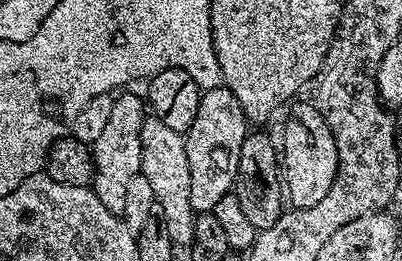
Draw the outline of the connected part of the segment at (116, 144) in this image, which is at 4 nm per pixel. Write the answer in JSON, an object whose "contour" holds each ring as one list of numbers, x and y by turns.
{"contour":[[122,91,114,97,112,112,108,118,108,124,100,134,100,139,92,142,94,155,94,194,108,207,108,211,122,214,124,202,128,191,128,183,136,179,142,171,142,160,140,159,140,127,146,120,148,105,134,93]]}

